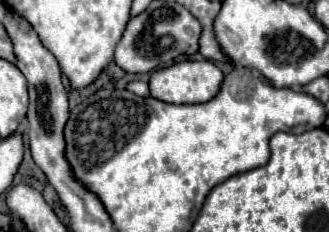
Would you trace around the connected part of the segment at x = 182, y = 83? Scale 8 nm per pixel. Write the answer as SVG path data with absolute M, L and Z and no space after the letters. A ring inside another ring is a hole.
M187 59L157 69L149 79L149 91L165 103L207 103L217 95L221 81L223 73L213 61Z

